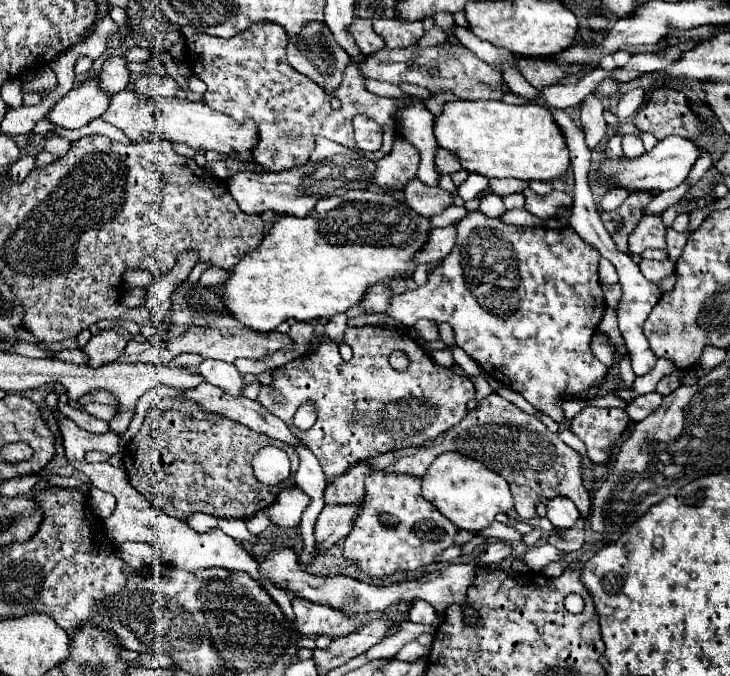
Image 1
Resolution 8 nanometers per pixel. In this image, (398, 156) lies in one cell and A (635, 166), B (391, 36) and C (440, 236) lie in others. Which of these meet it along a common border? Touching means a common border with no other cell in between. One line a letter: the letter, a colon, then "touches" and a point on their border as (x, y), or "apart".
A: apart
B: apart
C: apart

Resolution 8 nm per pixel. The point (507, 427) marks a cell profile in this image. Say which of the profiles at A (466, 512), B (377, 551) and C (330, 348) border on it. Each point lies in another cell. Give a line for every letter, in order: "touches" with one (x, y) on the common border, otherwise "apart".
A: touches (482, 464)
B: touches (397, 473)
C: touches (421, 444)

